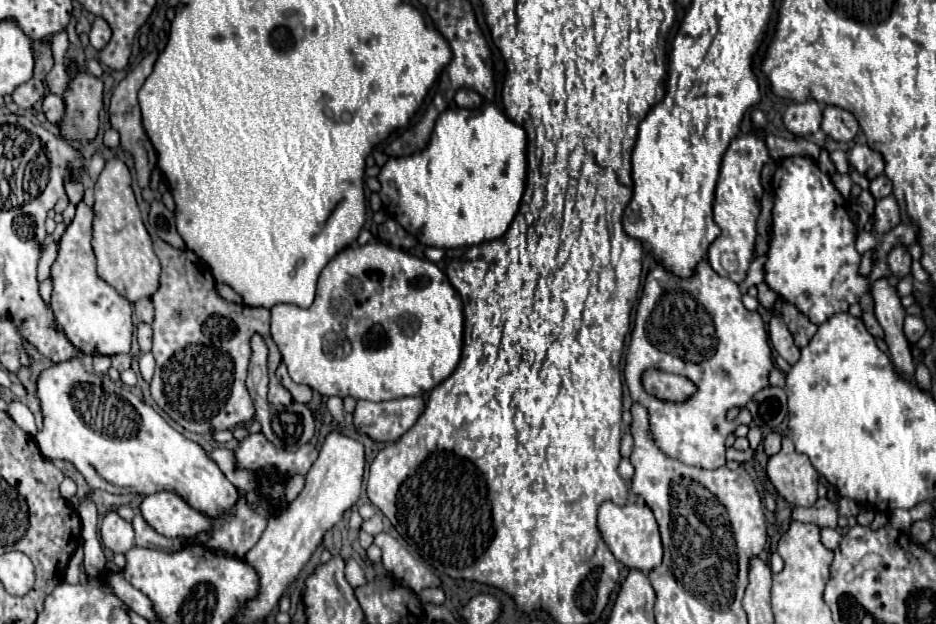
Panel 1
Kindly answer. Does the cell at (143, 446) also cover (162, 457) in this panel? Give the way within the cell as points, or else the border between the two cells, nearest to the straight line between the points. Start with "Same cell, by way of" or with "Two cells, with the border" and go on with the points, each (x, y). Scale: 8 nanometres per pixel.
Same cell, by way of (152, 455)

